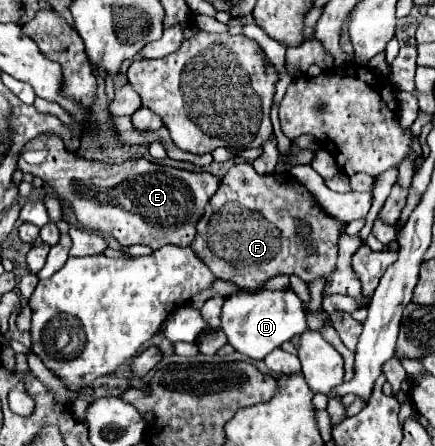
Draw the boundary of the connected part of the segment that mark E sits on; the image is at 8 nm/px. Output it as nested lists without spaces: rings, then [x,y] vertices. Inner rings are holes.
[[[54,135],[30,140],[18,158],[18,168],[46,184],[52,184],[58,196],[72,206],[78,222],[98,234],[114,236],[122,246],[146,244],[152,250],[160,246],[190,246],[196,224],[204,214],[204,206],[216,194],[218,178],[212,174],[184,172],[170,166],[152,164],[144,158],[126,160],[124,164],[106,166],[76,156],[68,156],[62,140]],[[42,154],[44,162],[36,168],[34,160]]]

